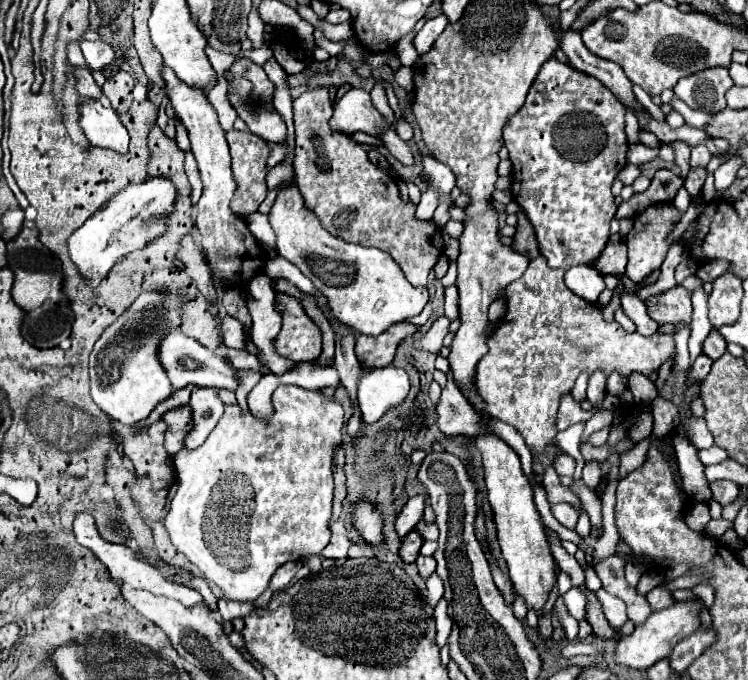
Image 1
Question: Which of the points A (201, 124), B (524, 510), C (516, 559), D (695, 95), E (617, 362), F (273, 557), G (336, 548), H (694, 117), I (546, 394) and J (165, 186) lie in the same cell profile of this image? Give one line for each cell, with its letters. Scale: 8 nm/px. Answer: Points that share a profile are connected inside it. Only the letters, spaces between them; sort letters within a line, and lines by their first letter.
A
B C
D
E I
F
G
H
J

